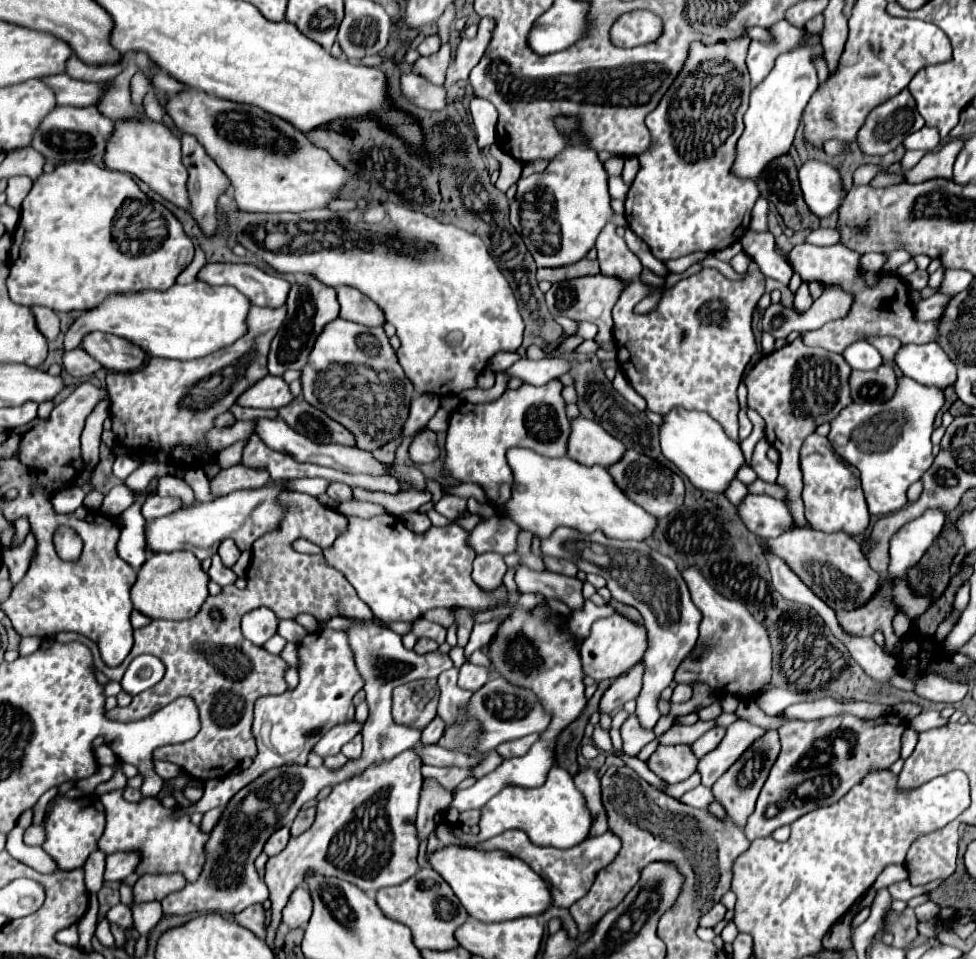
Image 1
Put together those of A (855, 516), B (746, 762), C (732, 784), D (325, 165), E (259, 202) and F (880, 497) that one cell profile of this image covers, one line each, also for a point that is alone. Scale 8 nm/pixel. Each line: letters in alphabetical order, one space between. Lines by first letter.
A
B C
D E
F

